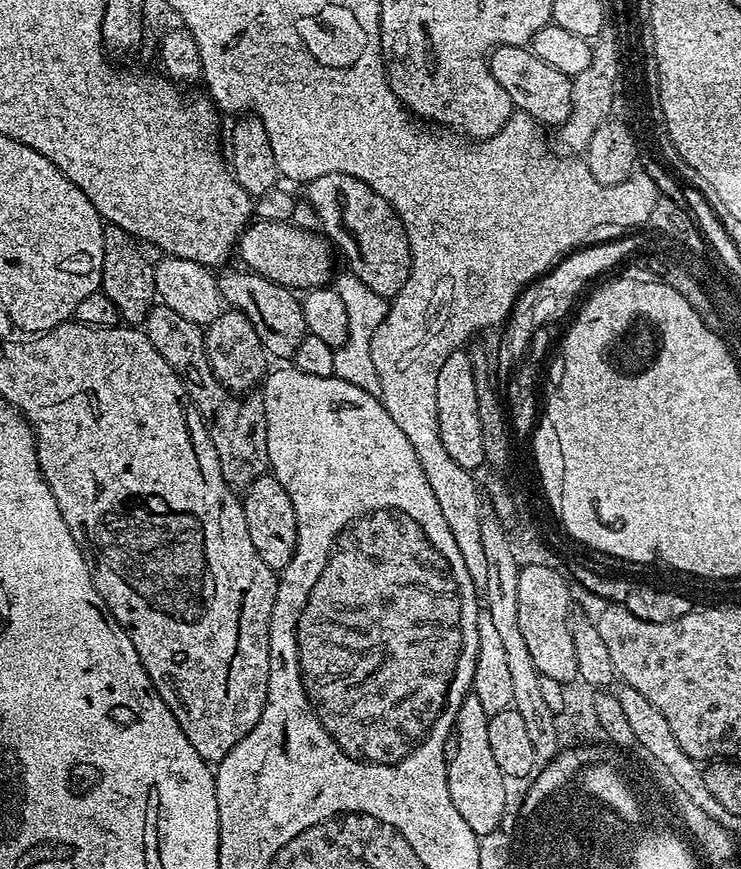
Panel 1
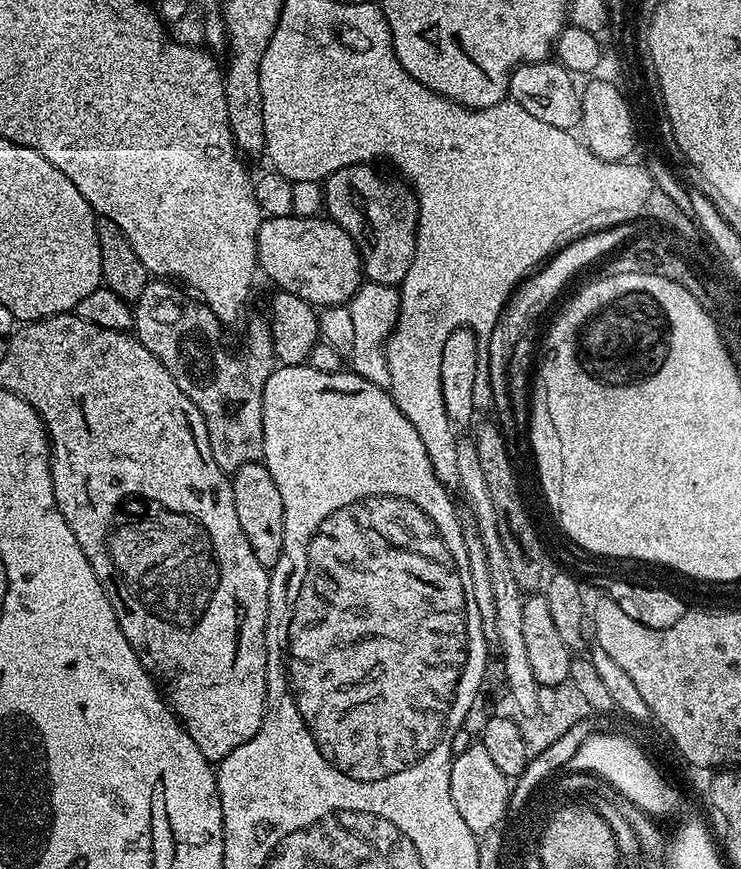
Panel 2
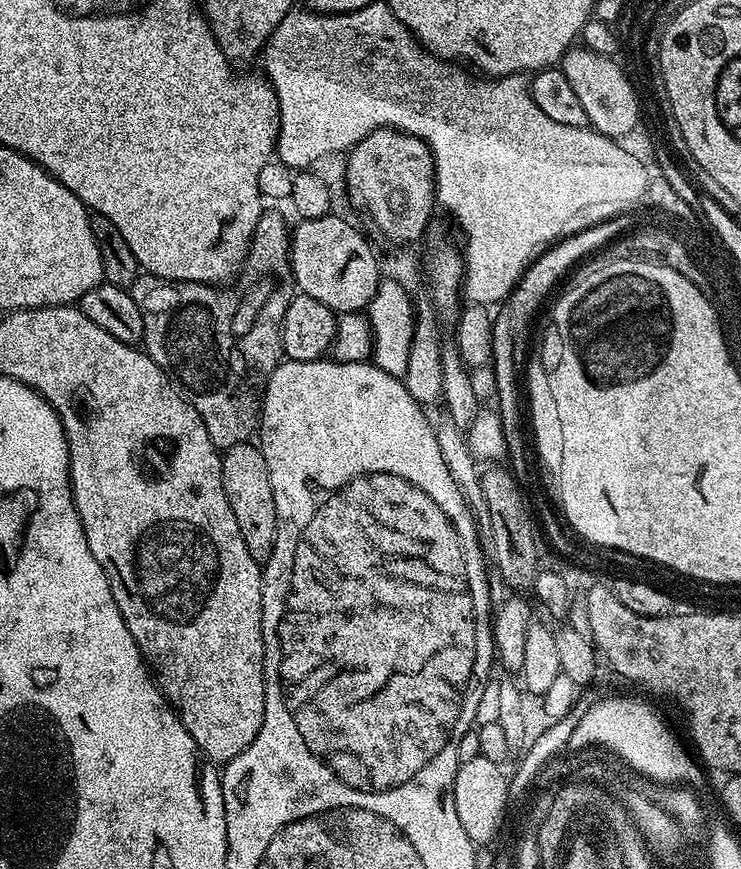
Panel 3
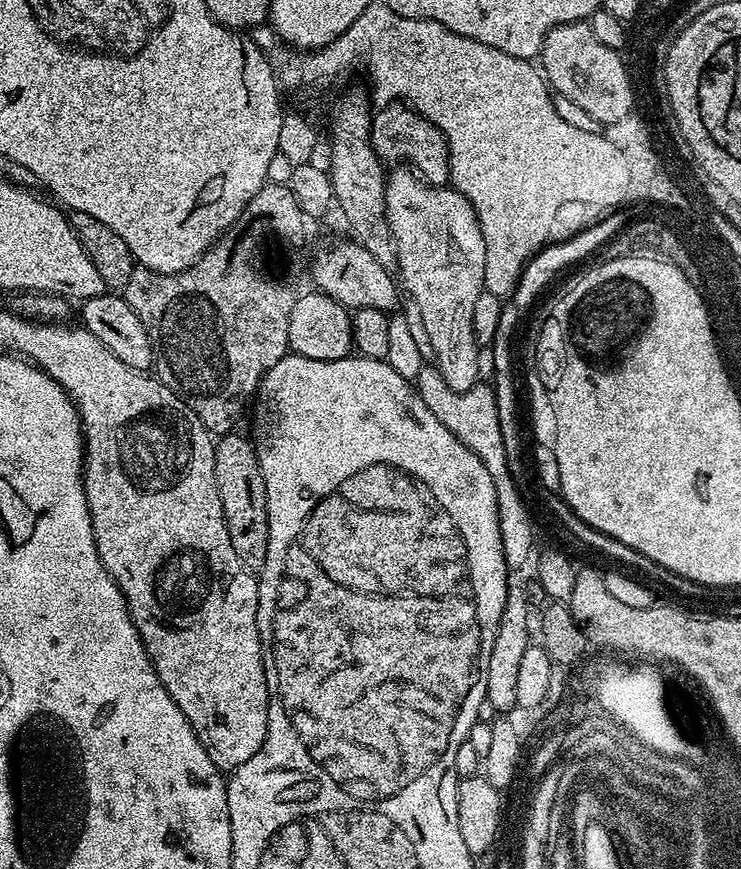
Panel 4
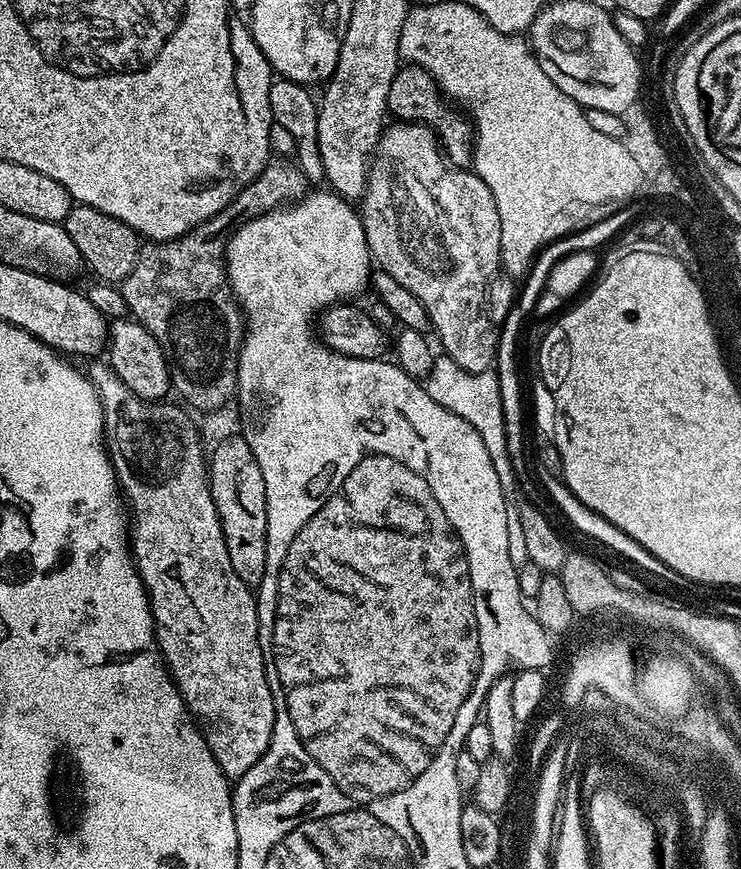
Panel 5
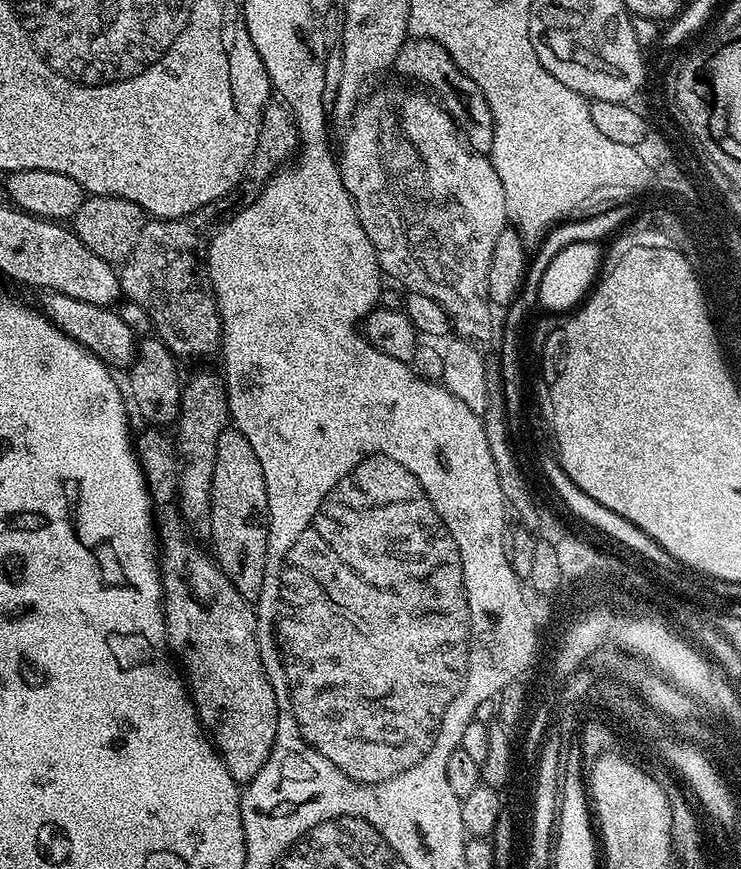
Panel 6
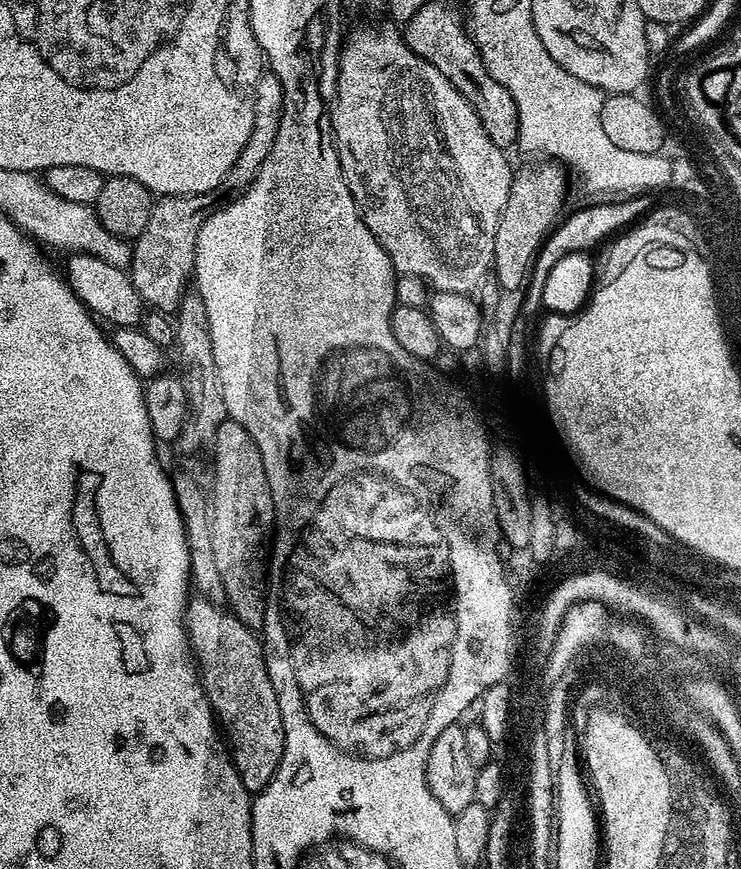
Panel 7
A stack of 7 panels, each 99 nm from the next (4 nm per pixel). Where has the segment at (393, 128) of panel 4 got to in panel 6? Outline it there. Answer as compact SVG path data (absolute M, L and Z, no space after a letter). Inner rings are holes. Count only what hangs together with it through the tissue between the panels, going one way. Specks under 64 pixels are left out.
M409 38L398 50L394 72L400 76L405 76L405 81L421 80L425 84L425 89L433 93L441 92L442 95L452 95L456 100L443 101L442 106L450 113L456 122L456 127L460 129L463 139L469 148L477 154L491 153L494 142L494 126L492 125L492 115L490 106L484 100L484 95L478 90L478 86L467 74L458 67L450 58L450 54L432 40L417 40Z

